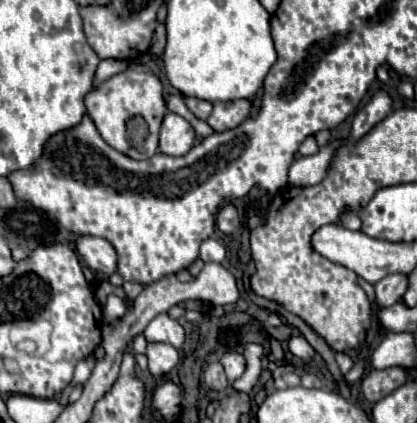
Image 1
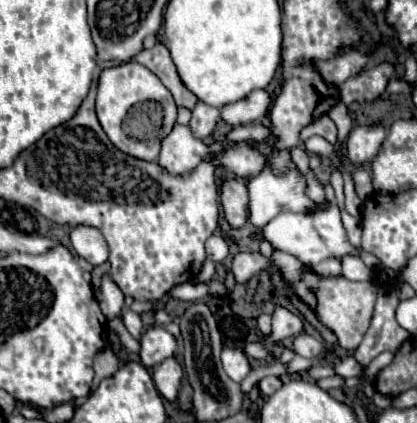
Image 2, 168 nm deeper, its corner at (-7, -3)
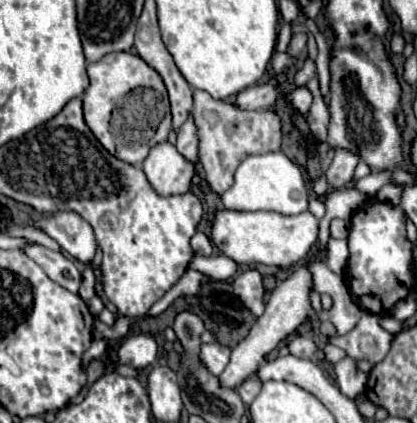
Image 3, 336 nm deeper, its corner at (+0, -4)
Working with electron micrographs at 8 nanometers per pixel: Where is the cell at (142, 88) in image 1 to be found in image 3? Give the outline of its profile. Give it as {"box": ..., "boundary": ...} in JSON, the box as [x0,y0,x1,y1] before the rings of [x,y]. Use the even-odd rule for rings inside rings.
{"box":[83,53,171,165],"boundary":[[[109,53],[101,61],[87,65],[89,89],[83,93],[85,121],[101,145],[117,159],[141,165],[149,149],[167,139],[171,129],[171,111],[165,85],[157,71],[153,71],[141,57],[133,53]],[[143,89],[143,99],[127,99],[131,93]]]}

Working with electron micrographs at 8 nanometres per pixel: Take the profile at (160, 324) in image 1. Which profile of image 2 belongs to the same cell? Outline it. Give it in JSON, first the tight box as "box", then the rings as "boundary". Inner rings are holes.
{"box":[140,326,176,368],"boundary":[[[162,326],[150,328],[140,338],[140,360],[146,368],[154,368],[156,364],[170,358],[176,350],[176,338]]]}

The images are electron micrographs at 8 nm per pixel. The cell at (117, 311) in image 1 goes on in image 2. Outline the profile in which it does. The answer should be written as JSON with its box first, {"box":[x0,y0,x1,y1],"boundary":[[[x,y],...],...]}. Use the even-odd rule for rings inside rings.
{"box":[96,274,124,320],"boundary":[[[108,274],[102,276],[100,290],[98,290],[96,298],[98,298],[100,308],[102,308],[102,312],[104,312],[104,316],[108,320],[120,316],[120,310],[124,306],[124,294],[122,294],[122,290],[114,284],[114,280]]]}

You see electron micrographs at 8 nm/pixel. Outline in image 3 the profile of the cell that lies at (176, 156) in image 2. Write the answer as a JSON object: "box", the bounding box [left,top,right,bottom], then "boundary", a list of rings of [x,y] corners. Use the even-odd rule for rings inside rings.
{"box":[143,141,195,195],"boundary":[[[169,141],[157,143],[147,159],[143,161],[143,171],[149,183],[161,195],[177,195],[191,189],[191,179],[195,175],[193,163],[183,157],[177,147]]]}

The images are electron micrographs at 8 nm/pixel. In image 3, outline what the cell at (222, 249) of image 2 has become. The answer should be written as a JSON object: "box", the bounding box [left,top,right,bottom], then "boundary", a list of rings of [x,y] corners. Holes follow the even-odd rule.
{"box":[191,231,213,257],"boundary":[[[197,231],[197,233],[193,235],[191,247],[193,247],[193,251],[199,253],[199,255],[207,255],[207,257],[209,257],[209,255],[213,253],[213,243],[211,243],[211,239],[209,239],[205,233],[201,233],[201,231]]]}

